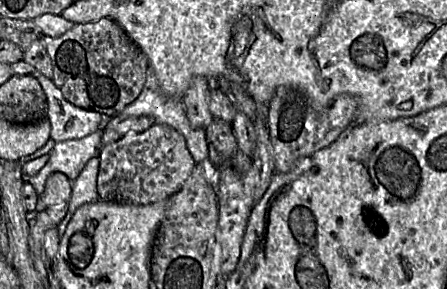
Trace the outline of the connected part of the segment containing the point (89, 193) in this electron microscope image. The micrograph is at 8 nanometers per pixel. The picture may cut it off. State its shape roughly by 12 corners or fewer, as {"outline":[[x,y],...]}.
{"outline":[[92,157],[77,179],[67,213],[57,227],[63,235],[80,206],[99,199],[99,163]]}

